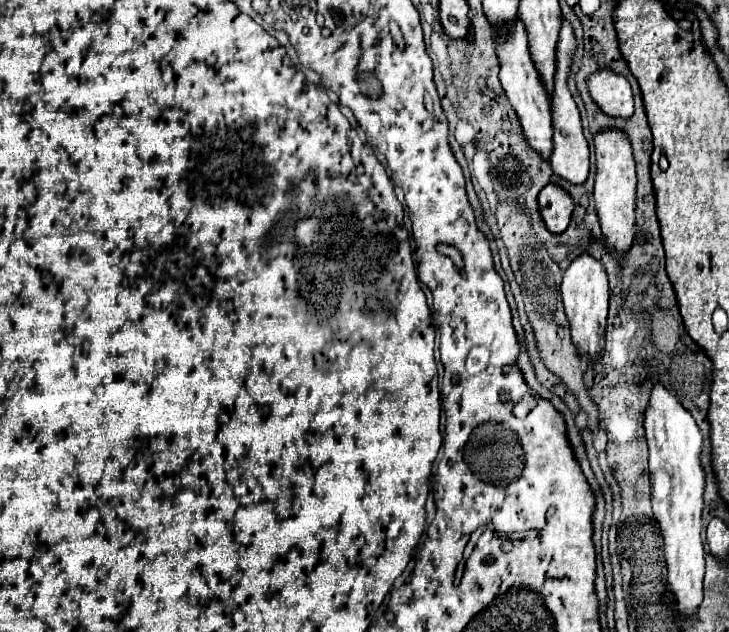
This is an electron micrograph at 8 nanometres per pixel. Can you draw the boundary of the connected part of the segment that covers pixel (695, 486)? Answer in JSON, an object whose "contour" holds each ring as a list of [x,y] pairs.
{"contour":[[[660,382],[652,384],[650,400],[648,400],[648,406],[646,406],[646,412],[644,412],[644,430],[646,430],[646,440],[648,440],[648,448],[650,448],[650,484],[652,484],[650,498],[652,498],[654,518],[660,524],[662,538],[664,538],[664,556],[666,556],[666,566],[668,566],[668,584],[670,584],[670,590],[674,592],[676,600],[678,600],[678,610],[682,614],[686,614],[686,616],[694,616],[694,612],[698,610],[698,606],[702,602],[702,578],[704,578],[704,548],[702,548],[702,538],[700,538],[700,532],[702,532],[702,512],[704,512],[704,482],[706,482],[704,480],[704,468],[702,468],[702,462],[700,462],[700,456],[702,456],[702,434],[700,434],[698,424],[690,416],[690,412]]]}

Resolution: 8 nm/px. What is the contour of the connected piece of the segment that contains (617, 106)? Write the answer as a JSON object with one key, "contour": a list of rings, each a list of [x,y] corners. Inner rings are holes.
{"contour":[[[600,70],[588,80],[590,94],[594,102],[612,116],[624,116],[628,118],[632,112],[628,112],[628,106],[634,106],[632,100],[632,88],[624,76],[618,76],[610,70]]]}

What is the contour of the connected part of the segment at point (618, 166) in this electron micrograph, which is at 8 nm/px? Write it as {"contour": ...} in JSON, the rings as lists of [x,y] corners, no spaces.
{"contour":[[[602,128],[594,132],[596,148],[596,182],[594,182],[594,202],[600,218],[602,232],[606,236],[606,246],[618,254],[628,250],[634,240],[634,200],[636,200],[636,170],[632,144],[628,134],[618,128]]]}

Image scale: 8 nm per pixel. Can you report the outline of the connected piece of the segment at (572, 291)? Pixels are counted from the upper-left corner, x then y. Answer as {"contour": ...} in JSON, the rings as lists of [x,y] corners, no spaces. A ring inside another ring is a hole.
{"contour":[[[584,252],[578,254],[568,270],[564,272],[562,280],[562,300],[564,300],[564,310],[570,320],[570,330],[572,330],[572,340],[578,344],[580,354],[588,354],[590,358],[596,358],[602,352],[604,346],[604,332],[606,332],[606,316],[608,316],[608,276],[604,270],[604,264],[594,258],[592,254]]]}

